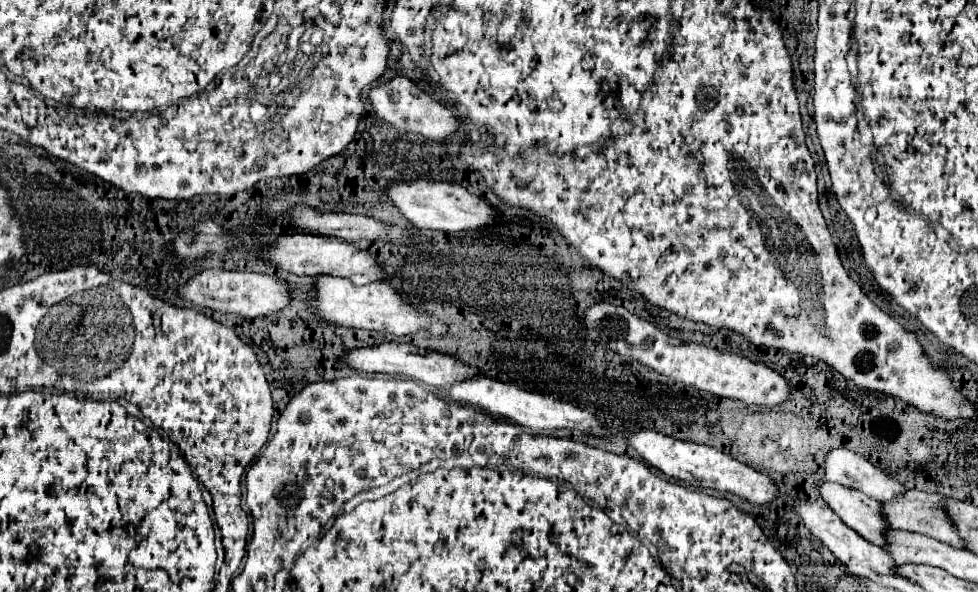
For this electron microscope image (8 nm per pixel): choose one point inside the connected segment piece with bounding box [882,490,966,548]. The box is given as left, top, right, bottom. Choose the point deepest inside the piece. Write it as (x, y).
(916, 511)

